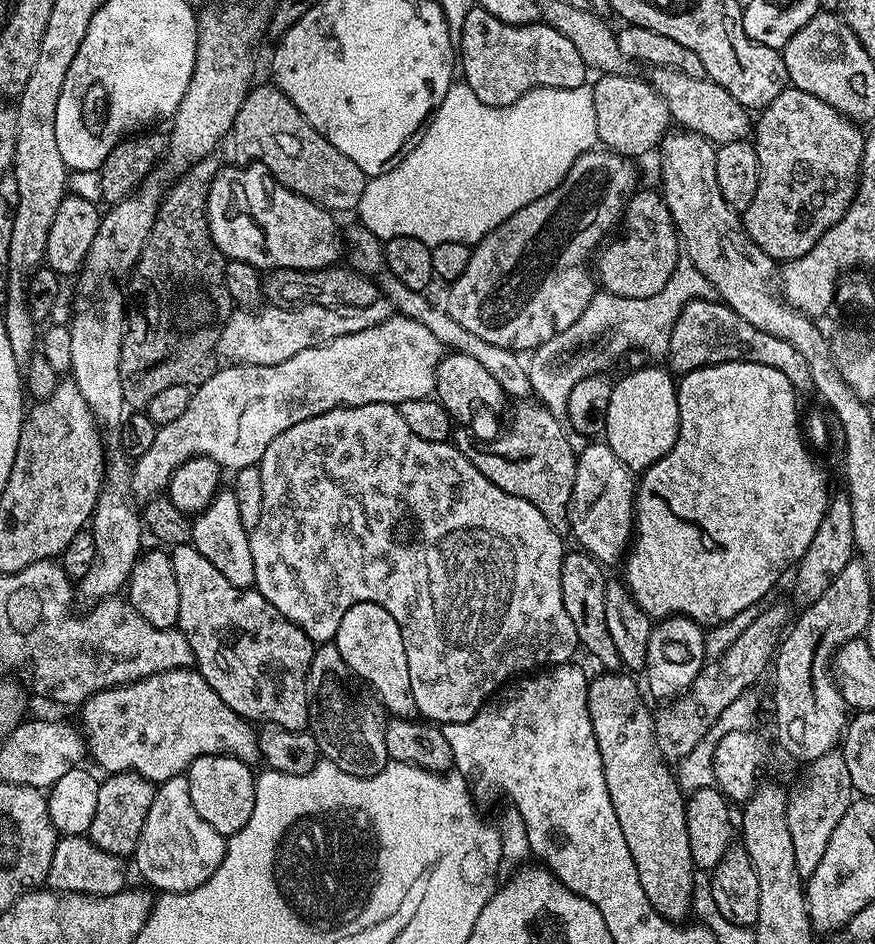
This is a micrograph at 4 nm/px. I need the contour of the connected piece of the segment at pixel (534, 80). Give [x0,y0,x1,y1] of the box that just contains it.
[458,6,590,108]

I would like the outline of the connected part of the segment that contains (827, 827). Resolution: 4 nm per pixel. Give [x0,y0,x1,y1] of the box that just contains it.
[788,751,854,878]

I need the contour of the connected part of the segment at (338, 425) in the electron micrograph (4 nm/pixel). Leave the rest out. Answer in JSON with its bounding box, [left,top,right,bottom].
[248,405,578,726]

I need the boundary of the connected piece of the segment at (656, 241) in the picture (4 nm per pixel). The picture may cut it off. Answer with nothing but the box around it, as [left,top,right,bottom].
[594,188,682,302]

